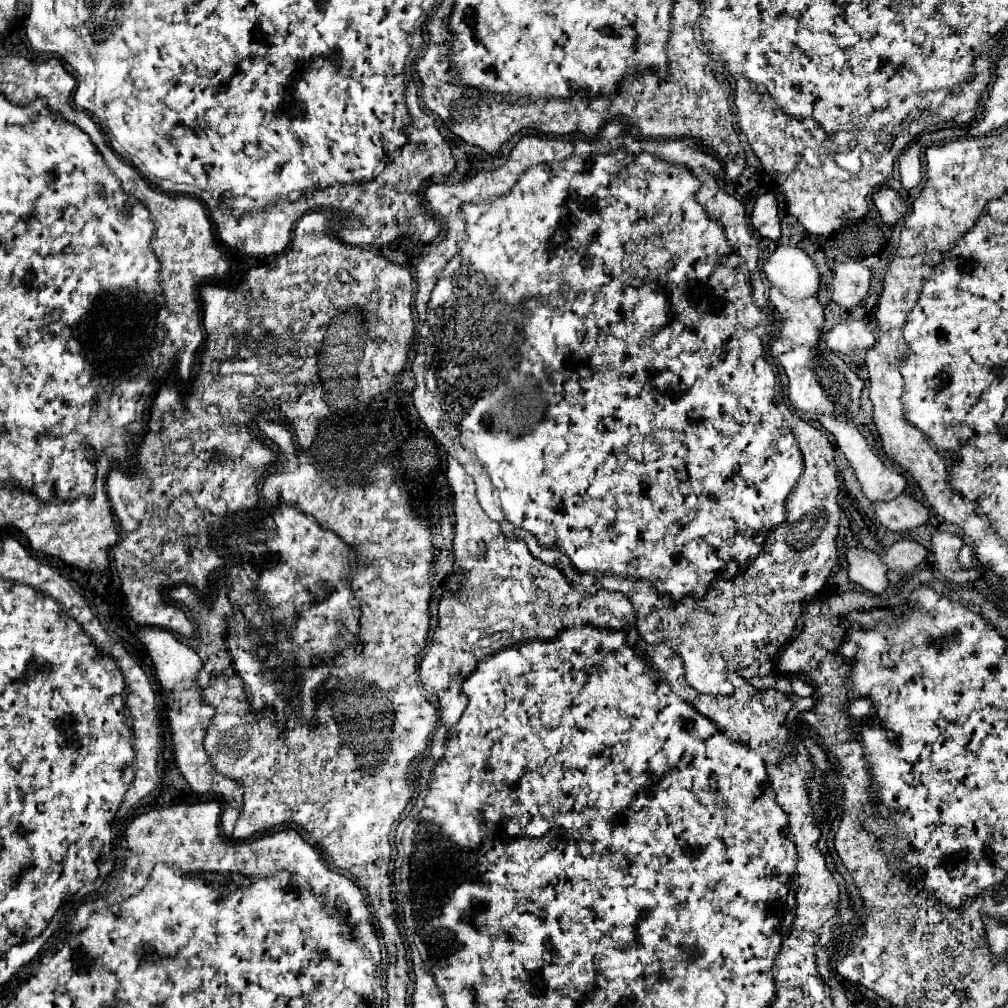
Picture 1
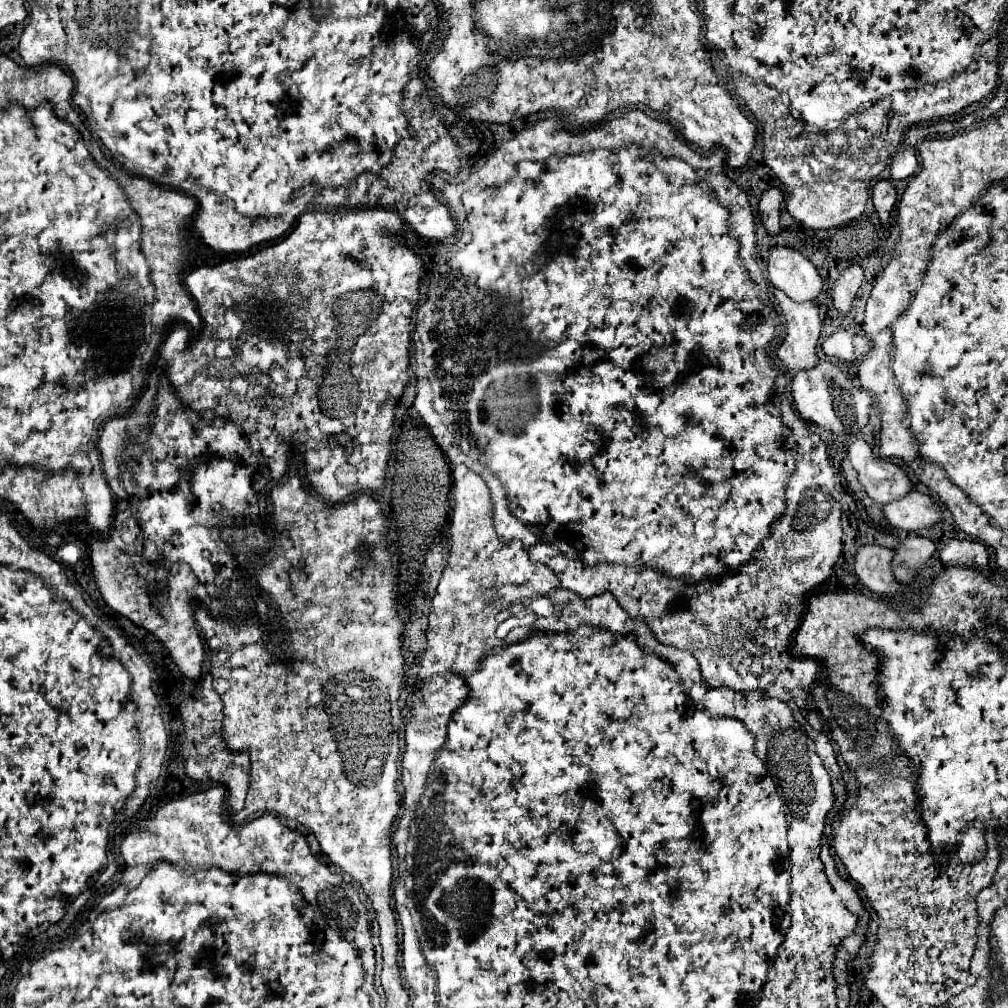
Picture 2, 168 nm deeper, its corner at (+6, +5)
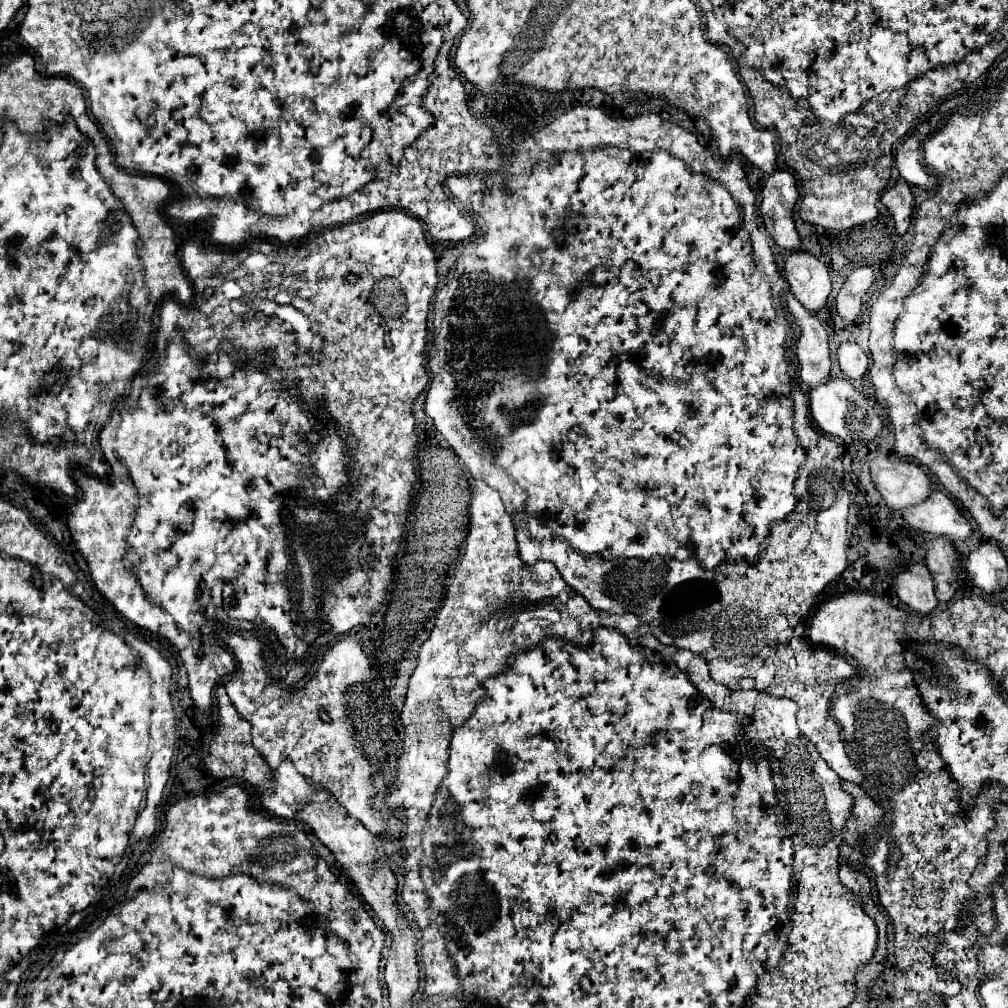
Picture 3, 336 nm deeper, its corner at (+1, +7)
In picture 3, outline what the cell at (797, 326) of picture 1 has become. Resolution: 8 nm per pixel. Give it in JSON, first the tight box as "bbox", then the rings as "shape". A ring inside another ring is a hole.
{"bbox":[787,293,831,385],"shape":[[[791,293],[787,295],[787,309],[795,317],[801,337],[795,341],[793,353],[801,365],[801,381],[805,385],[823,383],[831,369],[831,357],[827,347],[827,331],[823,329],[817,313],[807,311]]]}

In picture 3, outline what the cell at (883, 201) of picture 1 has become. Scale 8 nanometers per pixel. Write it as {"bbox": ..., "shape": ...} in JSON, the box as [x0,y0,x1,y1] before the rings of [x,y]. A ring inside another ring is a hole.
{"bbox":[881,179,913,235],"shape":[[[897,179],[895,185],[883,193],[881,203],[893,215],[896,231],[903,235],[909,229],[913,216],[913,193],[910,186],[903,179]]]}

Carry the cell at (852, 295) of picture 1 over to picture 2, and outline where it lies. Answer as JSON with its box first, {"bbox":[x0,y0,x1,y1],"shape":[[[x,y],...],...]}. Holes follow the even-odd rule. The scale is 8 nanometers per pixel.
{"bbox":[832,263,864,315],"shape":[[[858,263],[846,267],[846,269],[840,273],[840,277],[838,277],[836,285],[834,285],[834,291],[832,291],[832,301],[834,301],[834,307],[836,307],[842,315],[846,315],[846,313],[850,311],[850,305],[852,305],[852,301],[854,301],[854,297],[856,297],[858,287],[862,285],[862,279],[864,279],[862,267],[860,267]]]}

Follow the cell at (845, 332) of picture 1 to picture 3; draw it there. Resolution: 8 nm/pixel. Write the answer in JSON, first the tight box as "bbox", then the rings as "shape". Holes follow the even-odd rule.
{"bbox":[837,341,869,379],"shape":[[[843,341],[837,347],[837,361],[841,371],[851,377],[851,379],[859,379],[867,373],[867,365],[869,365],[869,357],[865,355],[865,351],[853,343],[853,341]]]}

